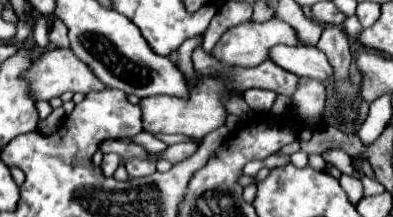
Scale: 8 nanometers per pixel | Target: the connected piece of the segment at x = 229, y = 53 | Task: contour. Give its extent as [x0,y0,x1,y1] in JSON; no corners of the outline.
[212,18,300,68]

